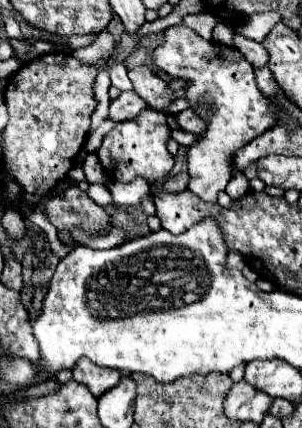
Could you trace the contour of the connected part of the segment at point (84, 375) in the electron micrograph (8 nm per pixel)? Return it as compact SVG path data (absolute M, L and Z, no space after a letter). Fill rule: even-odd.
M80 359L78 363L74 363L72 375L74 375L74 381L88 385L94 397L100 397L102 393L112 389L120 379L120 373L116 369L98 367L90 359Z

